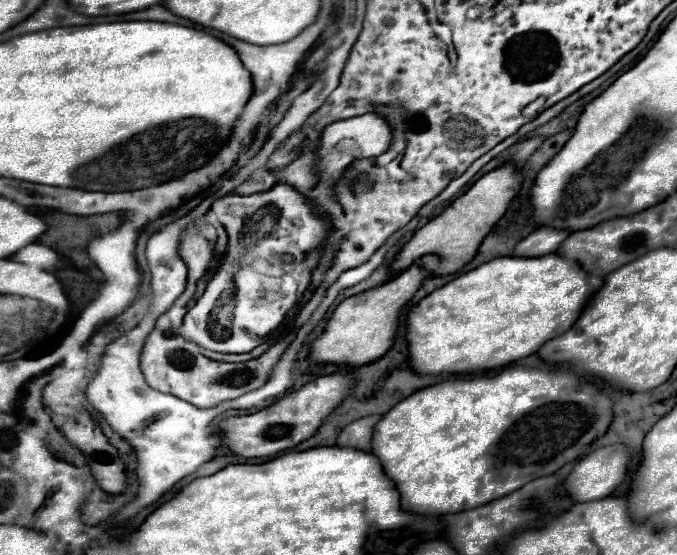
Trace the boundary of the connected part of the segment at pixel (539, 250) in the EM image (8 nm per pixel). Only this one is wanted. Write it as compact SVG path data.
M540 228L540 230L532 232L530 236L526 236L524 240L520 240L520 242L514 246L512 256L538 258L538 256L552 254L552 252L556 252L556 248L562 244L562 240L564 240L566 236L568 236L568 232Z

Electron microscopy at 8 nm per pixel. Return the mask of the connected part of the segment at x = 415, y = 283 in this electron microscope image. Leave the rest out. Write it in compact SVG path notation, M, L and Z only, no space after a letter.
M432 254L422 256L408 270L400 272L396 278L340 302L332 312L332 316L328 318L324 332L310 344L308 356L320 364L338 364L352 368L366 366L384 356L386 350L390 350L390 346L394 344L400 308L414 296L422 280L432 276L432 270L438 266L438 262L440 262L438 256Z

